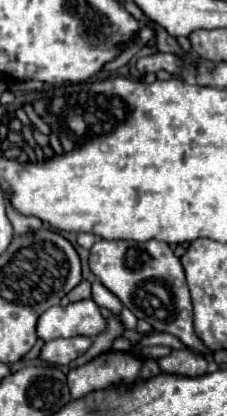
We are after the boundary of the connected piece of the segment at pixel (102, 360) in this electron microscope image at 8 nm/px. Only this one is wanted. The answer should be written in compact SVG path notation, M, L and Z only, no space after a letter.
M105 352L85 366L71 368L67 374L69 390L73 398L83 398L93 390L101 390L105 386L117 382L135 382L139 378L141 358L133 352Z

